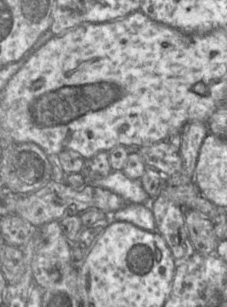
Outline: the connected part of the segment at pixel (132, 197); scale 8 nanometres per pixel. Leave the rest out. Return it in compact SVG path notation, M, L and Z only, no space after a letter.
M112 170L108 176L88 181L87 184L110 190L128 203L149 203L149 196L143 189L141 181L127 177L122 170Z

